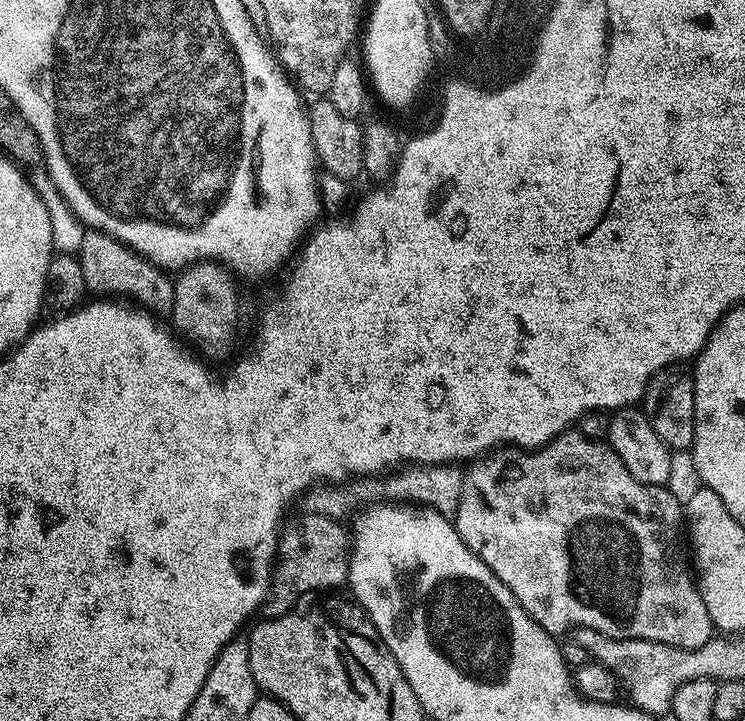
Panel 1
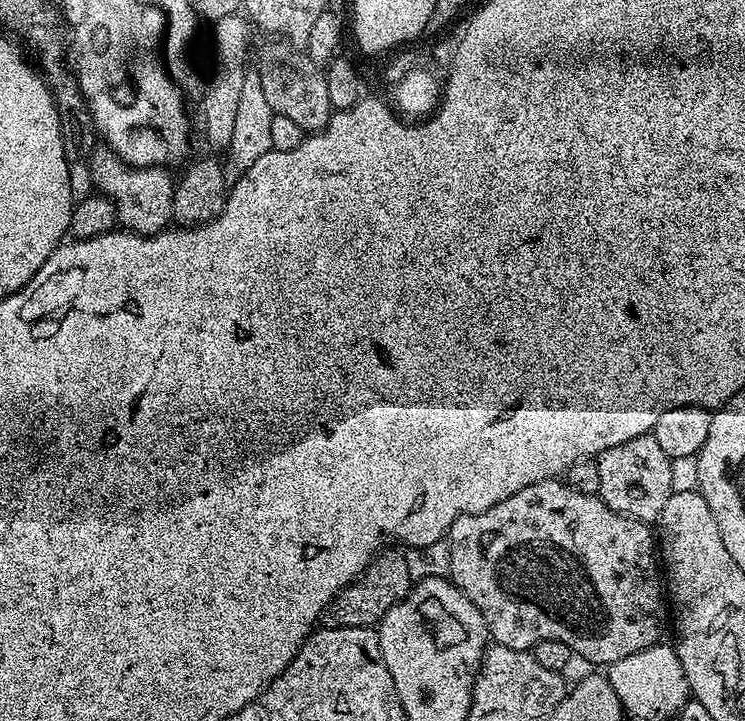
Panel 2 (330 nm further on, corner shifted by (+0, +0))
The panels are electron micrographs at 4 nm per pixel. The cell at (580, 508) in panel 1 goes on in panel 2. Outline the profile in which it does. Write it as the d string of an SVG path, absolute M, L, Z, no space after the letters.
M557 478L554 480L543 480L542 482L534 482L534 486L526 486L526 490L518 490L518 494L510 494L510 498L506 498L506 502L498 502L498 506L490 506L490 510L482 510L478 514L466 514L459 516L454 523L450 526L447 534L447 542L450 550L450 579L452 583L456 584L461 590L462 594L466 594L466 598L470 598L470 602L474 602L474 606L478 606L478 610L482 614L484 624L488 628L489 637L495 643L502 646L510 646L519 652L527 652L532 650L536 643L542 642L543 639L557 639L558 642L564 642L577 657L589 660L592 664L602 664L602 666L609 666L618 662L619 659L627 658L630 654L636 654L639 651L646 650L648 647L654 647L656 644L661 643L664 632L664 600L666 604L666 596L660 593L660 584L662 588L662 572L658 567L658 544L654 539L654 532L652 532L647 523L642 520L635 520L629 516L618 514L614 510L610 510L610 506L606 506L604 501L600 499L599 495L592 495L590 493L580 493L578 490L569 486L563 479Z

